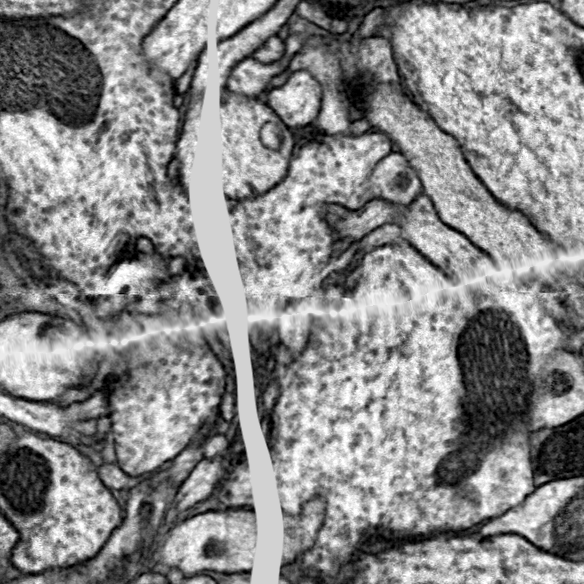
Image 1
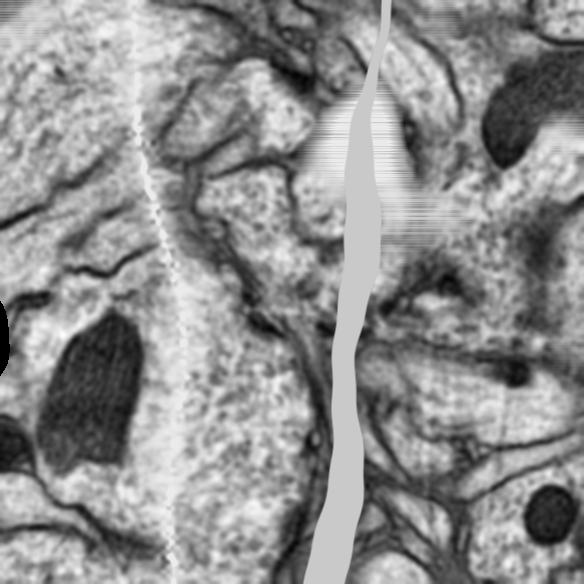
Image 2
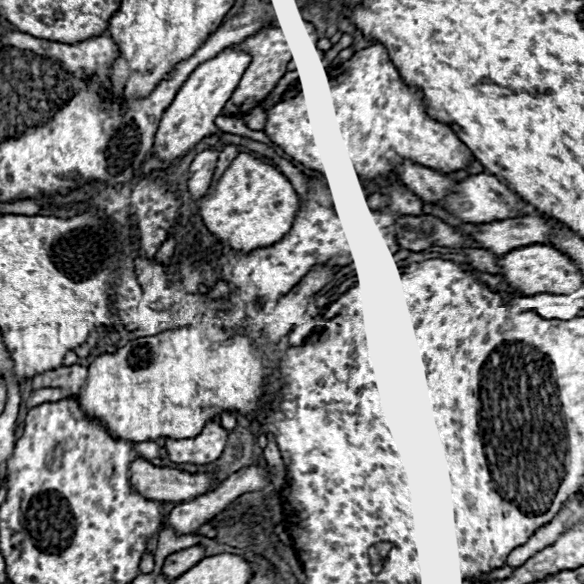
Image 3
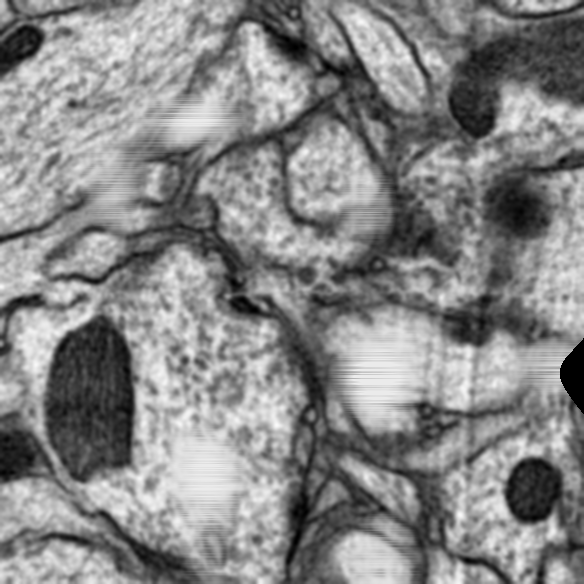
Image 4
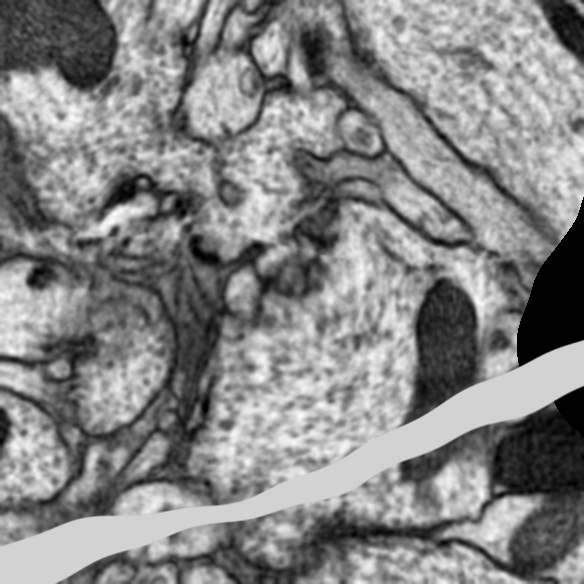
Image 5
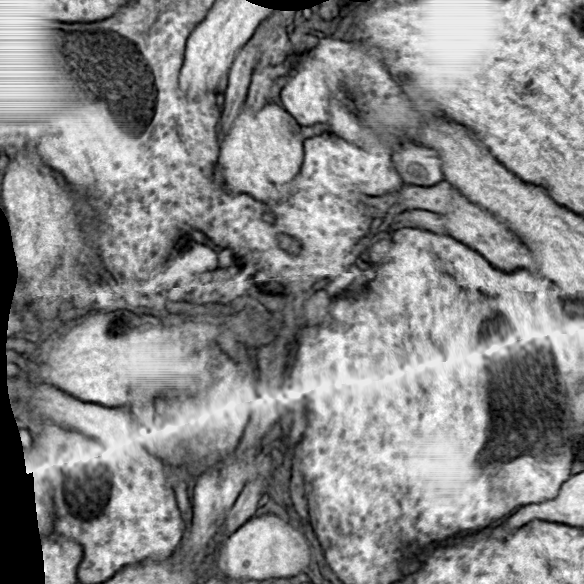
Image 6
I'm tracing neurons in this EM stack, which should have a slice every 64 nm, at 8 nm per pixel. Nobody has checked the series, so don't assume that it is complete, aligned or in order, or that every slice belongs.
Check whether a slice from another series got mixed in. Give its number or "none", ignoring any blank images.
none

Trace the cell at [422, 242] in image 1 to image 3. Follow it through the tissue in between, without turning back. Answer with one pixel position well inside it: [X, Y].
[535, 269]

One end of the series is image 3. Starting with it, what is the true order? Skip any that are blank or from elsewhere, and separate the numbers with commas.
3, 4, 2, 6, 5, 1

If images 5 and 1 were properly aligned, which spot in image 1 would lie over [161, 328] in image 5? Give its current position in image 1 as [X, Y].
[206, 362]

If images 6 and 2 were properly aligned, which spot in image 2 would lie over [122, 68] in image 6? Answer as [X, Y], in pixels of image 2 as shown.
[525, 91]

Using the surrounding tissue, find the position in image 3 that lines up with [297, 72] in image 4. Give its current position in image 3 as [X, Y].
[294, 110]

